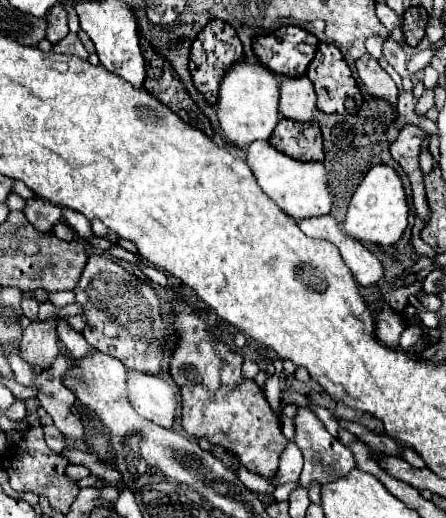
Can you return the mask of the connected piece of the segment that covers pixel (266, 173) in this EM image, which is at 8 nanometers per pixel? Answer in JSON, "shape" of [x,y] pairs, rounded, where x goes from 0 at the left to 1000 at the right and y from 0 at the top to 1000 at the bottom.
{"shape":[[[574,270],[552,286],[552,313],[565,324],[578,359],[659,425],[726,417],[740,409],[740,375],[731,359],[726,313],[659,309],[619,290],[601,270]]]}

